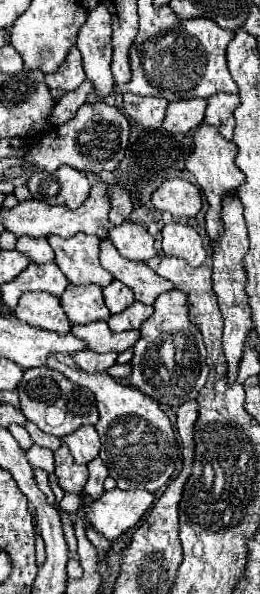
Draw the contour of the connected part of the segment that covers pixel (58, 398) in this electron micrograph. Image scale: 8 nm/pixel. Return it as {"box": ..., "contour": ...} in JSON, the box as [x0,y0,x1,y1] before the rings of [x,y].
{"box":[16,367,98,437],"contour":[[[48,367],[26,369],[16,391],[20,395],[20,409],[26,415],[26,419],[38,425],[40,431],[50,433],[54,437],[64,437],[82,425],[98,423],[98,409],[96,409],[94,393],[86,387],[70,383],[62,373],[52,371]]]}

